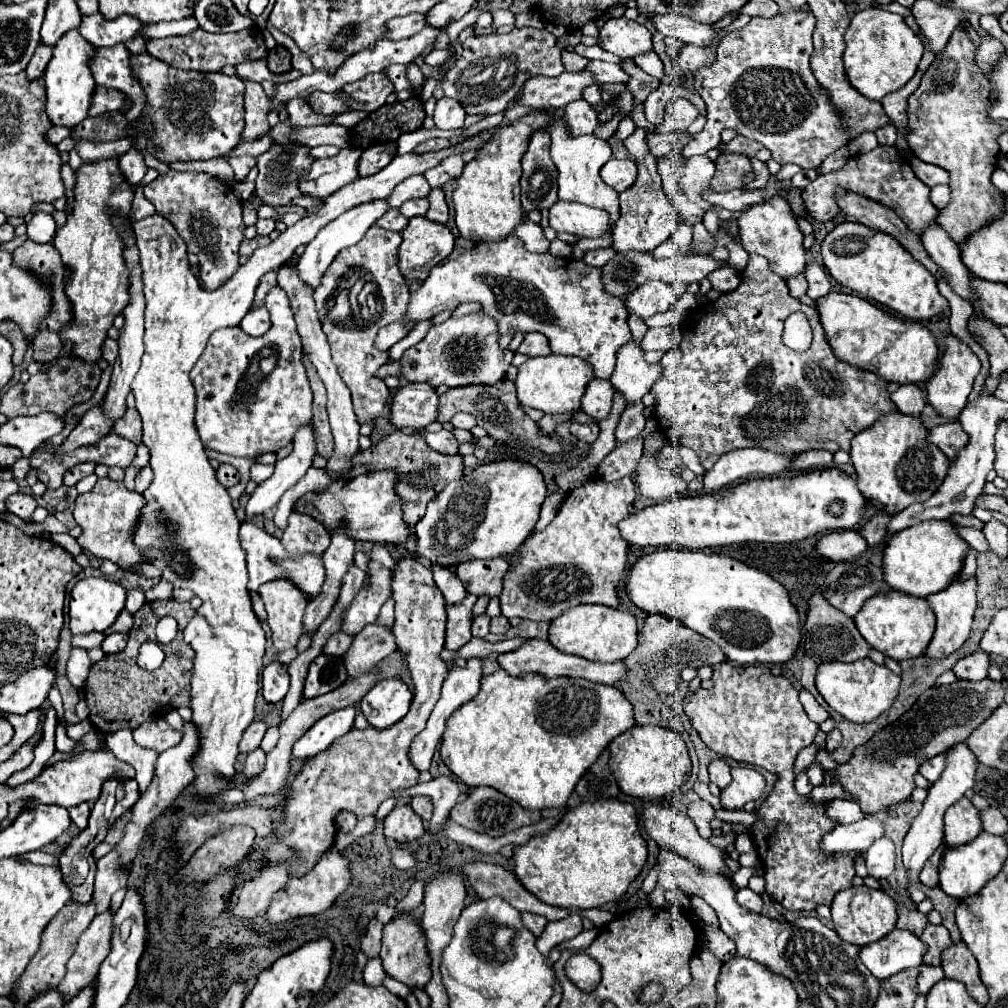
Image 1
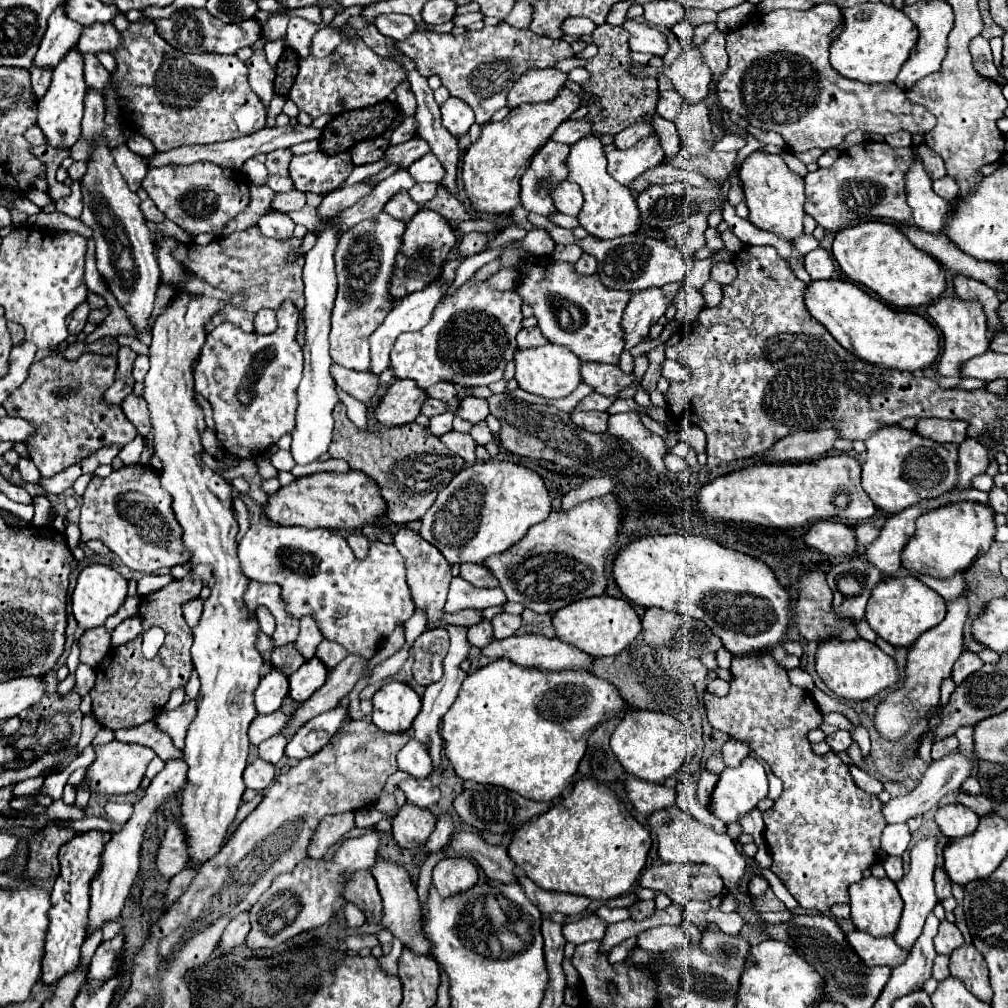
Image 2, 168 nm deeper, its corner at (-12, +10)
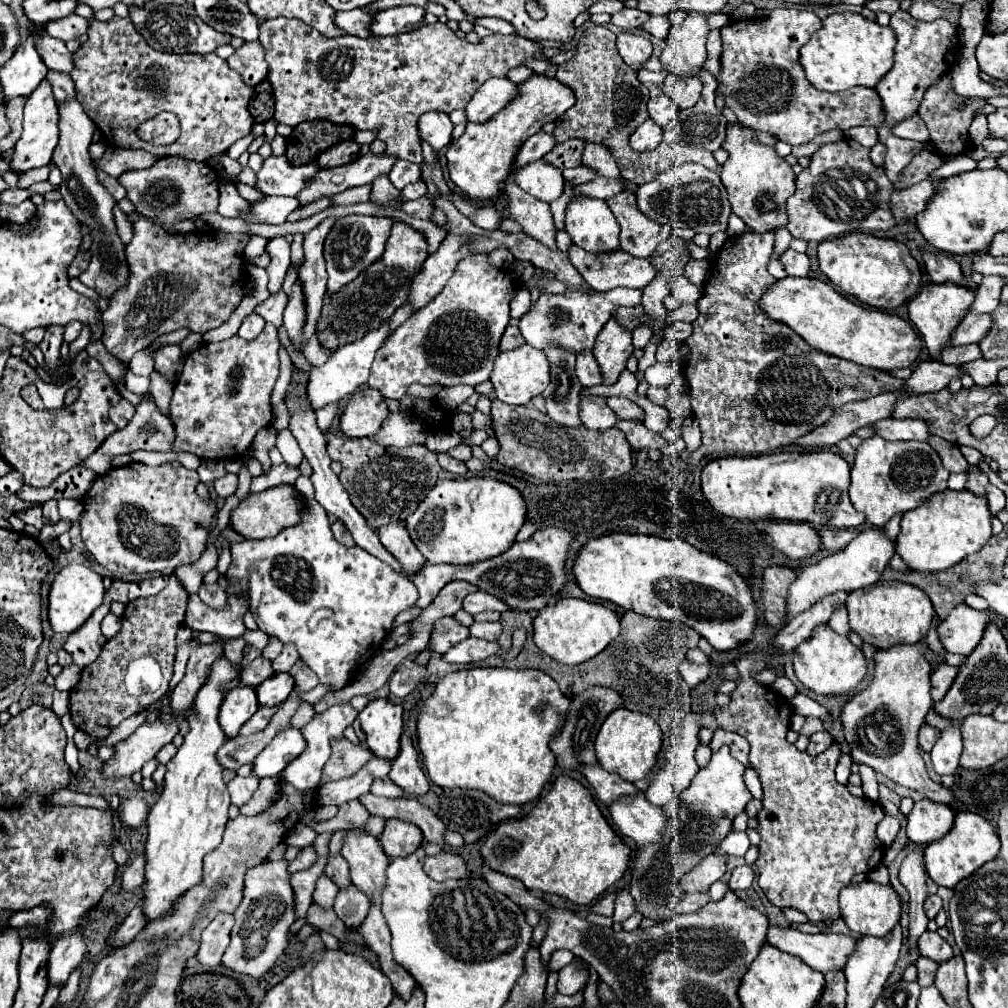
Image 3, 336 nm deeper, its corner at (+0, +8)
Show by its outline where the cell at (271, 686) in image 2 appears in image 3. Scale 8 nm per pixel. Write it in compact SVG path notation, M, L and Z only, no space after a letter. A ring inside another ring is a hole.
M237 686L227 692L227 700L223 700L223 708L219 710L219 724L227 738L235 738L239 728L255 714L259 708L255 688L251 686Z

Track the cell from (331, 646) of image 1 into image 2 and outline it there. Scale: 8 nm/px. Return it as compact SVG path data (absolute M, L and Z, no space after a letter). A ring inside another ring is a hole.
M327 638L317 646L317 654L315 654L327 668L335 668L345 656L347 650L343 650L343 646L339 646L337 642L327 642Z

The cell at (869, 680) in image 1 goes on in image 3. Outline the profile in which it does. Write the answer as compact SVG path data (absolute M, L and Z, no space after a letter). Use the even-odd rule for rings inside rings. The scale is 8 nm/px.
M821 624L819 628L815 628L809 640L795 648L793 670L799 682L815 694L845 694L865 678L867 660L863 652L847 640L847 636L841 636L833 632L827 624Z

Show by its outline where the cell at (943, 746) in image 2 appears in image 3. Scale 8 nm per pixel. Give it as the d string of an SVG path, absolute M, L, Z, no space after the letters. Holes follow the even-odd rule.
M929 724L921 726L921 730L919 730L919 746L921 746L921 750L931 752L933 744L937 742L937 738L939 738L939 730L937 728L933 728Z

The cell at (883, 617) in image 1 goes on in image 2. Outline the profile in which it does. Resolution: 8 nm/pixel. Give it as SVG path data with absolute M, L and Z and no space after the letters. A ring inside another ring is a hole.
M915 576L887 578L885 582L879 582L867 602L867 612L865 612L865 620L883 640L887 640L893 646L905 646L905 648L909 648L923 632L937 626L943 618L945 618L943 596L925 586Z

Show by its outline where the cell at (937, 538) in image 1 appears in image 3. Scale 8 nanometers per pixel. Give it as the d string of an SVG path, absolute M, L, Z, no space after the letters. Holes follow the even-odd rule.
M947 490L931 496L927 504L905 512L895 552L911 570L939 572L959 564L965 556L975 554L991 538L991 512L983 496L967 490Z

